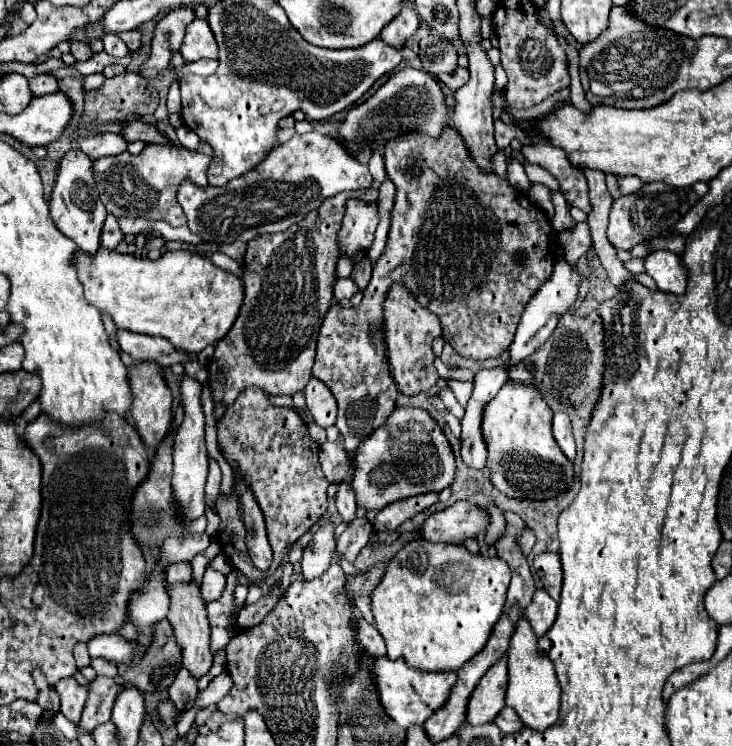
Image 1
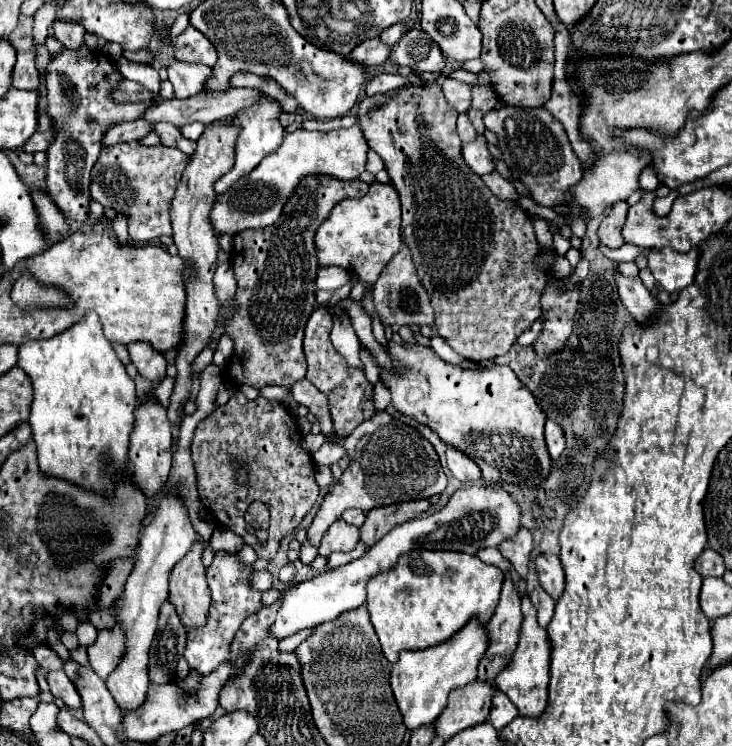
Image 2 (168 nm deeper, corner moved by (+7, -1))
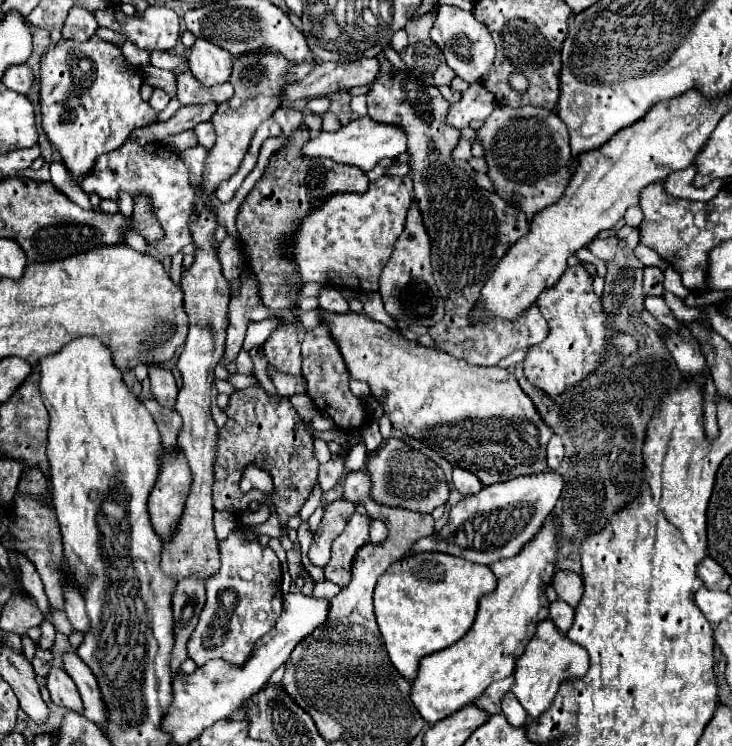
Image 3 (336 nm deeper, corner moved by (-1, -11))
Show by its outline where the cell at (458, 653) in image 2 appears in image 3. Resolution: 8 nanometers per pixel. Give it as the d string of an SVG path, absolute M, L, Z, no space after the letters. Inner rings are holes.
M552 517L548 523L544 523L540 535L536 535L536 539L532 539L532 543L520 551L520 555L492 563L490 569L498 579L498 587L494 593L480 599L472 629L458 643L426 655L420 661L418 675L412 681L410 699L426 723L434 725L450 717L464 705L476 701L492 681L514 673L516 659L524 653L524 647L534 637L538 623L548 617L550 603L544 587L554 575L554 559L558 551L556 527L558 521Z

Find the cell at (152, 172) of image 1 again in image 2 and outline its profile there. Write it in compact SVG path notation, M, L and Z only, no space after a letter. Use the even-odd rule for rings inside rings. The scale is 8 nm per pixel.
M138 141L104 145L96 165L92 167L90 195L100 201L104 207L112 207L118 213L128 215L130 239L138 243L148 243L162 235L170 237L170 203L178 187L178 179L184 173L190 157L178 149L164 145L144 147Z

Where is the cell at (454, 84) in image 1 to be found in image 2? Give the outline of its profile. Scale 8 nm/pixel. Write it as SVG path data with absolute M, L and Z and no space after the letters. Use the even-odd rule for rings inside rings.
M446 79L442 85L442 91L444 91L448 105L452 105L458 113L466 113L472 105L472 87L474 85L470 85L470 83Z

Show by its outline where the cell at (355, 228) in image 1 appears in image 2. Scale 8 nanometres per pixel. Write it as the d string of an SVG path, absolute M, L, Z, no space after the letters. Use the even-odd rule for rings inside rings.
M374 181L364 197L340 201L316 231L318 267L338 265L356 273L362 283L374 283L402 245L400 229L400 199L396 187Z

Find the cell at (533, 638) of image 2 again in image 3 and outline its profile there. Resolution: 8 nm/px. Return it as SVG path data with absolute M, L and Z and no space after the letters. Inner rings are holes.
M544 619L536 629L534 639L526 645L524 655L516 663L516 671L514 671L516 681L512 685L512 693L522 703L526 713L534 719L540 717L552 705L554 695L564 679L580 677L586 671L588 671L588 653L580 645L572 643L564 633L556 631L550 619Z

